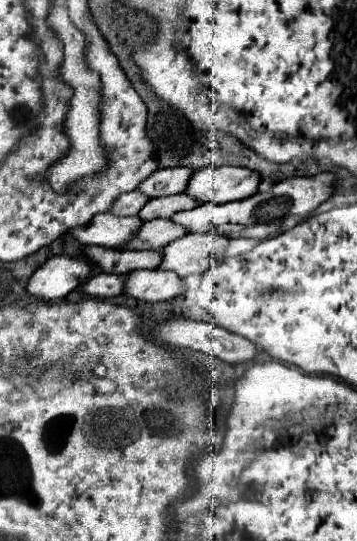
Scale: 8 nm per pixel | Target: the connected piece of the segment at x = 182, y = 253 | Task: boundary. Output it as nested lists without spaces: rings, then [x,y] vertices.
[[[188,233],[162,249],[160,269],[188,277],[192,273],[204,273],[230,243],[224,235],[214,233]]]

